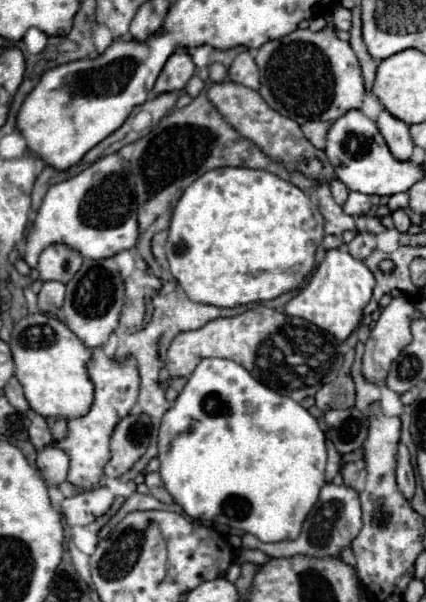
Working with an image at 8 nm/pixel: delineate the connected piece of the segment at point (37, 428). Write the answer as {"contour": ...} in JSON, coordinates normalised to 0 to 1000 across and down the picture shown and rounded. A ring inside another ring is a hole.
{"contour":[[[70,681],[66,684],[66,694],[70,694],[70,734],[85,741],[85,748],[99,748],[99,741],[117,738],[122,734],[122,721],[117,721],[117,711],[113,711],[113,701],[103,691],[94,691],[89,684]]]}

